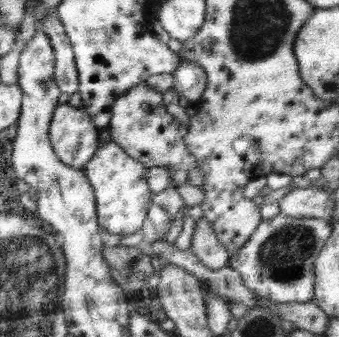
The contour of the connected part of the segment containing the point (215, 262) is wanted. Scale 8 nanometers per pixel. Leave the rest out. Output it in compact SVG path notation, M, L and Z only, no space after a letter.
M205 218L195 222L189 248L211 270L228 266L230 254L227 252L227 248L223 246L223 243L219 242L210 222Z

